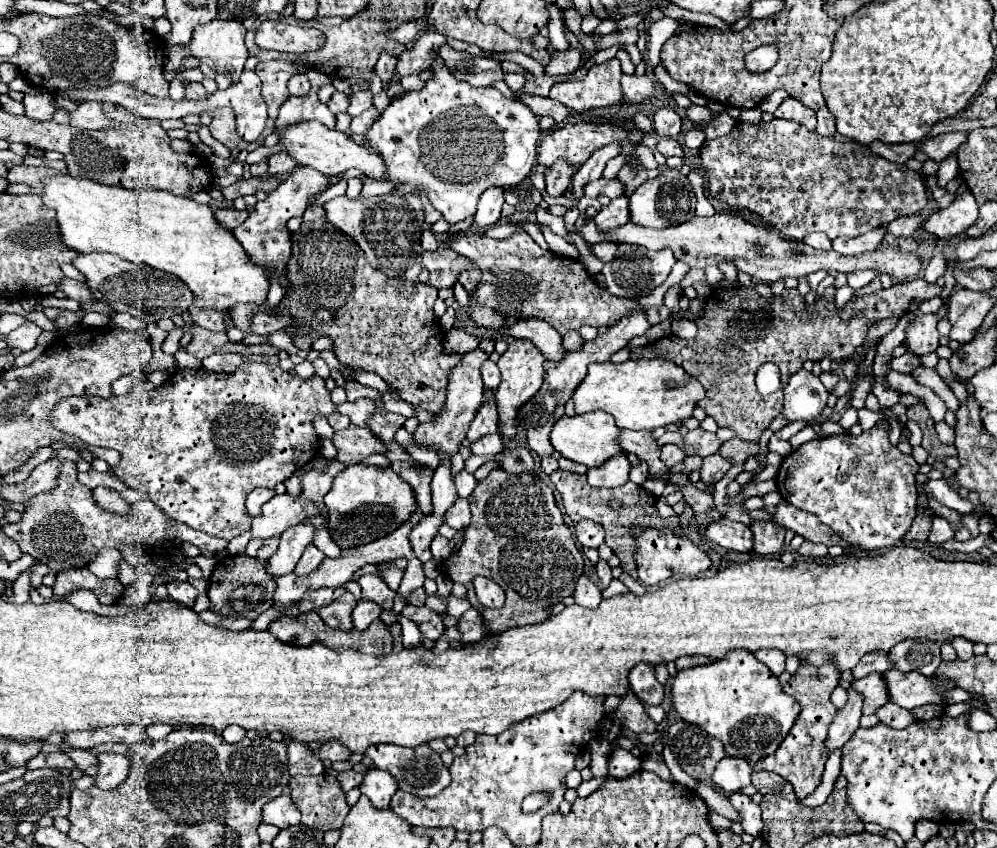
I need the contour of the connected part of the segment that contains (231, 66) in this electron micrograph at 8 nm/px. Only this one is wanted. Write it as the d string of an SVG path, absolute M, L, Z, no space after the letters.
M212 20L212 22L196 28L192 40L186 44L184 50L180 46L168 46L164 68L166 70L180 70L180 58L182 56L196 56L196 58L200 58L200 62L208 64L214 72L228 74L228 76L232 76L232 82L236 82L236 80L240 80L240 72L244 70L244 62L248 58L248 50L246 50L246 44L244 44L244 34L246 34L246 28L240 22Z

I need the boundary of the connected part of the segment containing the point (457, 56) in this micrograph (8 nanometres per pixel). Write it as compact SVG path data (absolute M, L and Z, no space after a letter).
M446 44L440 48L440 56L444 58L444 62L448 62L448 68L456 72L458 80L464 80L472 86L492 86L494 82L504 80L500 60L494 56L472 56L468 52L458 52Z

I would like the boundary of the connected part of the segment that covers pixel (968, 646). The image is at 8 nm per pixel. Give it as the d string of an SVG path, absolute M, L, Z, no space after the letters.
M960 636L954 638L954 640L952 640L952 646L956 648L958 658L962 658L962 660L968 660L968 658L974 656L974 652L972 652L972 642L966 640L966 638L960 638Z

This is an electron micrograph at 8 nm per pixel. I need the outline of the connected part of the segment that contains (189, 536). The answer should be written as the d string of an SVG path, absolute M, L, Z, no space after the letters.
M64 460L60 468L58 488L52 492L38 494L32 500L28 500L22 520L18 524L6 524L2 528L2 532L8 538L12 538L20 546L22 552L30 554L36 560L42 560L42 564L48 564L52 572L82 568L104 546L118 548L120 544L134 544L138 548L140 546L158 548L166 542L192 542L200 550L222 552L228 544L222 538L188 528L186 524L172 522L148 498L140 500L128 516L114 516L110 512L104 512L102 508L94 504L94 498L90 492L84 492L81 495L81 485L76 480L76 476L78 476L76 464L70 460Z

